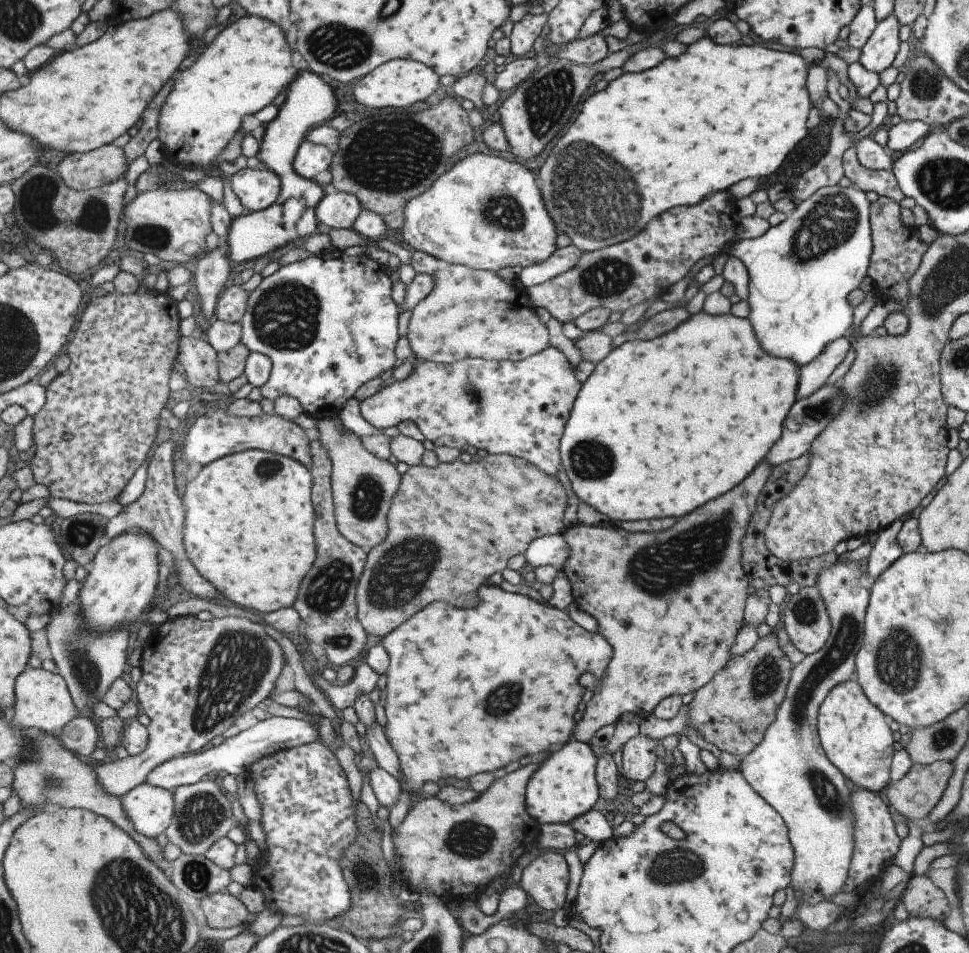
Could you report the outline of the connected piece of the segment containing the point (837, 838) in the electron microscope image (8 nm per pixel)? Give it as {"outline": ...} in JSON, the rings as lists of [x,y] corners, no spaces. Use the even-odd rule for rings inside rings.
{"outline":[[[835,560],[834,564],[821,570],[815,579],[814,587],[822,598],[825,612],[830,622],[830,633],[817,652],[805,655],[801,662],[792,665],[789,680],[786,684],[783,700],[775,711],[773,722],[767,726],[761,742],[755,745],[738,765],[738,770],[745,782],[756,792],[786,824],[787,836],[792,846],[792,867],[790,885],[797,905],[814,905],[827,901],[833,894],[843,888],[852,850],[854,838],[852,830],[854,818],[850,802],[850,792],[845,786],[845,777],[833,766],[825,756],[816,731],[818,708],[827,693],[839,683],[845,682],[855,675],[855,656],[860,649],[864,631],[864,614],[868,603],[868,592],[859,583],[862,572],[857,561]]]}

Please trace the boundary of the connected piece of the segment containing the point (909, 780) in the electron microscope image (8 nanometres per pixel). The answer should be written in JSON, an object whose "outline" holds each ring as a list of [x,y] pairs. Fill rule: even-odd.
{"outline":[[[953,760],[935,761],[928,765],[913,763],[901,779],[887,784],[884,795],[887,798],[886,804],[906,820],[923,818],[939,802],[953,770]]]}

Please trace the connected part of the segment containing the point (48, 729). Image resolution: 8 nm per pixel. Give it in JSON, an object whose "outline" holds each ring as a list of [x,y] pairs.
{"outline":[[[28,667],[17,679],[16,703],[13,709],[15,721],[22,728],[43,733],[59,733],[65,725],[72,724],[80,715],[65,678],[59,672],[49,672],[42,667]]]}

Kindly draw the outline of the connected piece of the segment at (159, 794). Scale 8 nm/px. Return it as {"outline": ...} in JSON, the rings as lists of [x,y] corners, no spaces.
{"outline":[[[147,782],[136,786],[122,801],[135,828],[148,837],[163,834],[169,828],[176,811],[174,790]]]}

